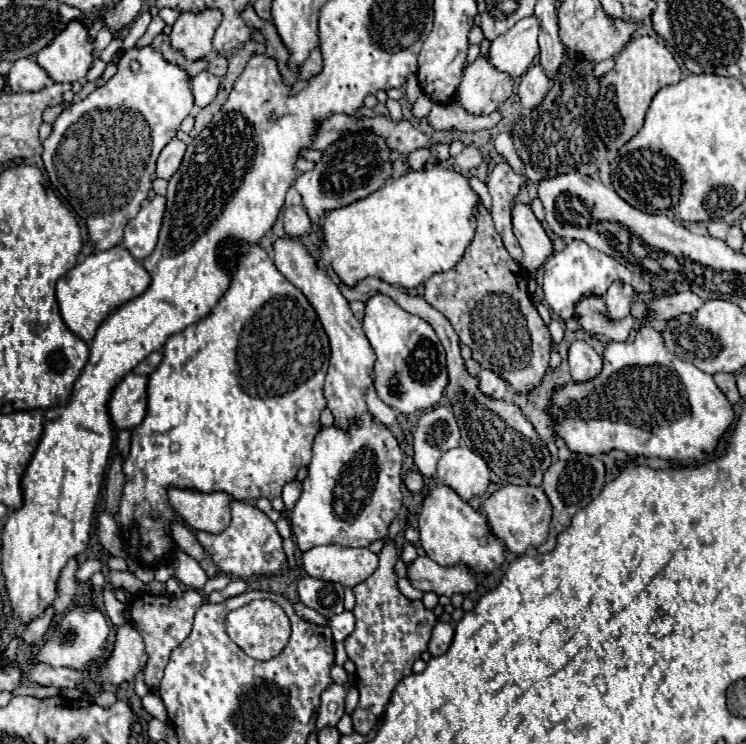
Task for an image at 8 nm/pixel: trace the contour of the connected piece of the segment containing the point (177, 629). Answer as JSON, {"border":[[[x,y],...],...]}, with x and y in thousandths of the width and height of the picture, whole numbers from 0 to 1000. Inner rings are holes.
{"border":[[[249,794],[241,805],[223,802],[223,800],[198,800],[198,797],[193,797],[193,800],[185,800],[180,805],[180,810],[174,813],[177,840],[185,845],[185,851],[193,859],[193,870],[196,870],[196,880],[198,880],[196,921],[204,929],[212,929],[220,897],[225,891],[225,883],[228,883],[231,872],[236,872],[236,867],[241,867],[252,856],[252,851],[257,848],[260,824],[265,821],[265,816],[271,810],[273,810],[273,805],[265,794]]]}

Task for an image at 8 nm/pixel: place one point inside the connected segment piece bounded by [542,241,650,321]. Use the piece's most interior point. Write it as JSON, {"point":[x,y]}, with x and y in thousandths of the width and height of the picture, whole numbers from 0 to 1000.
{"point":[773,363]}

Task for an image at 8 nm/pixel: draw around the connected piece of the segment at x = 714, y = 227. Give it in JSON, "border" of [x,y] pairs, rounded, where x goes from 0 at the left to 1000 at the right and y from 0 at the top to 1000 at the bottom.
{"border":[[[952,297],[949,300],[949,313],[954,316],[954,319],[960,319],[960,321],[973,321],[973,313],[976,313],[976,300],[971,300],[971,297]]]}

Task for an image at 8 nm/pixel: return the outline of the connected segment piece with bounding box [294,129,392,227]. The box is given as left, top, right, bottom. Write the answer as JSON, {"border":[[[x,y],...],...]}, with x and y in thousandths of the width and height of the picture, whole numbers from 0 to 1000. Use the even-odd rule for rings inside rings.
{"border":[[[488,173],[466,179],[440,195],[432,203],[429,216],[424,216],[421,227],[405,233],[394,243],[394,251],[405,262],[416,297],[429,305],[437,286],[493,265],[496,259],[507,257],[520,241],[525,241],[525,203],[512,181]]]}

